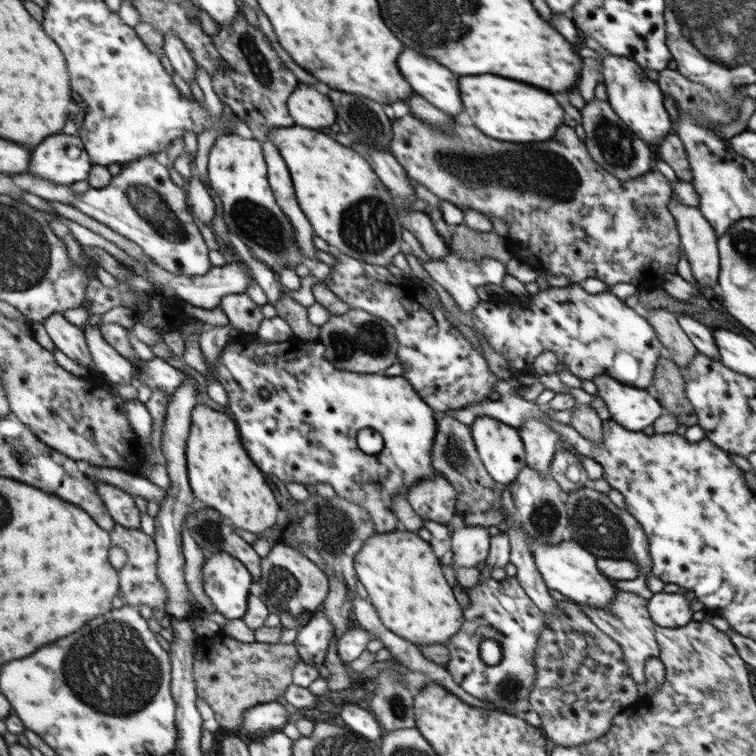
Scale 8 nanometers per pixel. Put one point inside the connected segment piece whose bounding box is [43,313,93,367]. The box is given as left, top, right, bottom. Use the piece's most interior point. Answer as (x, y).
(68, 337)

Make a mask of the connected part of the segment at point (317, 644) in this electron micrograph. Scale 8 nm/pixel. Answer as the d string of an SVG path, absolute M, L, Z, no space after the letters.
M320 606L298 632L294 644L299 658L306 664L322 665L332 638L334 638L334 627L323 611L323 606Z

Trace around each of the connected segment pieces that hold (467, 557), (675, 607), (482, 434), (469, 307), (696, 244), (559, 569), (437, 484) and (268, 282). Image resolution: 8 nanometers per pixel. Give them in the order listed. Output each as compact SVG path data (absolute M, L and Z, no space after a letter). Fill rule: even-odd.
M460 523L452 532L448 544L452 546L454 556L452 563L448 565L453 575L456 576L458 567L474 568L485 561L490 550L491 537L489 528L482 526L466 526Z
M665 591L654 593L648 600L647 610L658 626L686 626L693 620L690 601L679 593L666 593Z
M491 416L476 417L469 427L488 474L500 484L510 484L526 465L520 430Z
M448 252L442 260L439 261L422 261L423 267L426 272L430 274L432 280L435 280L444 288L444 290L454 299L456 306L464 312L464 314L470 314L478 303L480 298L476 293L478 286L484 286L485 284L503 284L503 278L505 277L505 266L502 262L491 257L484 257L480 261L472 261L466 258L460 258L454 252Z
M675 194L671 195L668 208L677 222L680 246L683 248L683 254L689 260L693 277L702 287L718 289L720 270L719 248L717 245L718 238L712 225L701 215L699 207L682 204L677 200Z
M528 537L528 545L531 546L540 576L558 597L568 598L577 604L585 604L592 608L605 608L620 591L612 580L598 571L597 558L569 537L558 545L544 545L539 540Z
M436 472L436 476L431 479L416 481L408 489L405 498L423 520L447 525L457 519L456 490L442 473Z
M228 229L228 231L233 247L236 249L238 256L251 269L251 274L253 274L256 282L258 282L258 286L261 286L264 293L266 293L268 303L271 305L278 303L283 292L281 282L278 279L278 273L274 272L261 260L254 258L246 244L232 230Z

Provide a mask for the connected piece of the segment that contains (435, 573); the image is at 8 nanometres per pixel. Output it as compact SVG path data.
M399 527L392 533L377 533L368 538L353 559L356 576L365 586L369 594L368 599L377 610L382 624L400 638L420 646L445 645L450 641L450 636L460 631L464 622L463 610L452 593L452 587L445 580L442 565L430 545L422 540L418 533Z

